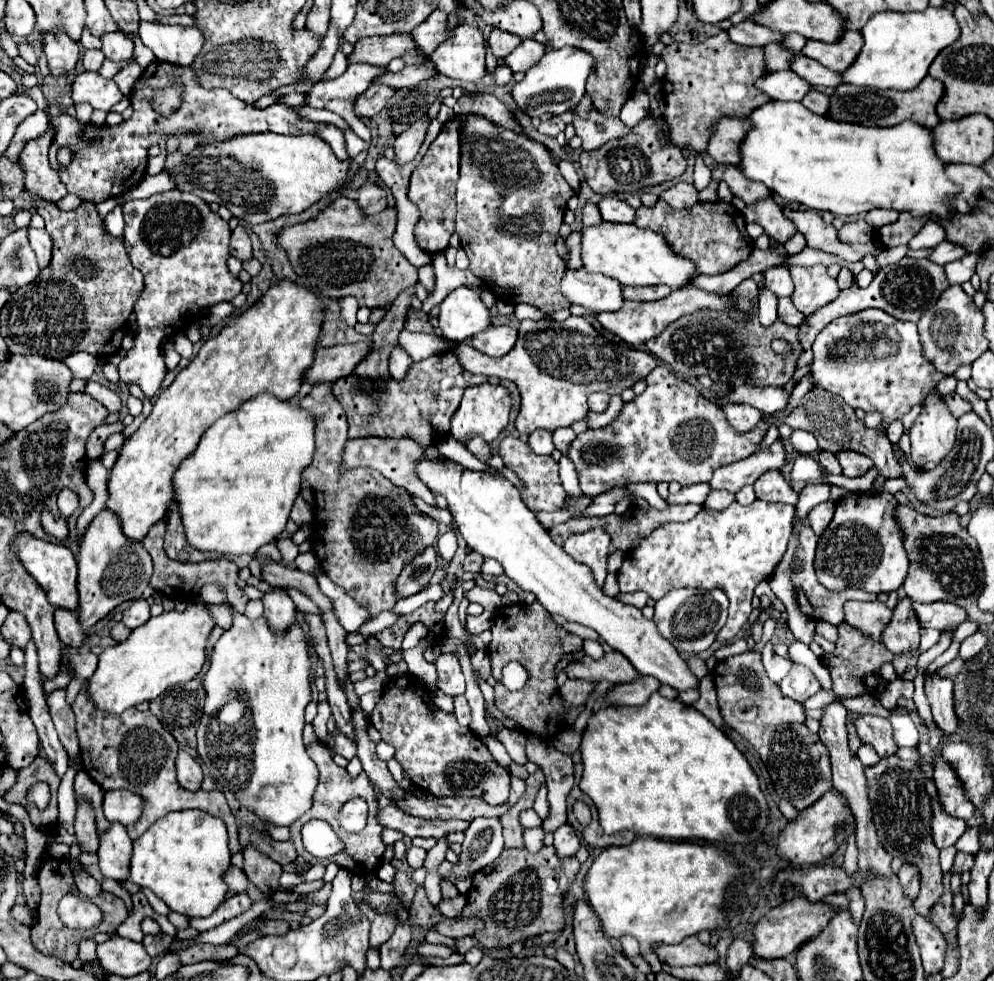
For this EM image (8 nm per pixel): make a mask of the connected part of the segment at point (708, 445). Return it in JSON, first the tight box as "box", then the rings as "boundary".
{"box":[568,365,768,497],"boundary":[[[658,365],[646,381],[646,391],[624,403],[610,425],[584,431],[572,441],[568,457],[578,471],[580,487],[586,495],[594,497],[612,487],[626,487],[640,481],[708,483],[714,469],[750,457],[768,429],[764,423],[758,423],[752,431],[736,435],[726,423],[722,409],[702,397],[698,387],[674,375],[666,365]]]}

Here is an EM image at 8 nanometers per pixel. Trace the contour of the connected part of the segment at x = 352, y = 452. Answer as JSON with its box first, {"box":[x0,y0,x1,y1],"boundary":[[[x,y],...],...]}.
{"box":[344,437,436,505],"boundary":[[[368,437],[368,439],[350,439],[346,443],[344,451],[344,467],[372,467],[380,471],[386,479],[390,479],[394,485],[404,487],[410,495],[424,499],[428,505],[436,505],[432,491],[418,479],[414,465],[422,459],[422,447],[412,439],[380,439],[380,437]]]}

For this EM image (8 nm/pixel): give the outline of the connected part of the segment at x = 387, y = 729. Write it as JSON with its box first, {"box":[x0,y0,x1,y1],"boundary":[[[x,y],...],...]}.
{"box":[372,675,510,805],"boundary":[[[402,675],[396,677],[388,683],[388,687],[384,689],[380,701],[376,703],[374,711],[372,711],[372,725],[378,729],[378,733],[382,735],[382,741],[390,743],[396,749],[394,759],[400,761],[400,765],[404,767],[404,771],[408,773],[410,781],[418,787],[418,789],[426,789],[436,797],[444,797],[444,795],[460,795],[460,797],[480,797],[490,805],[502,805],[508,799],[510,793],[510,771],[500,767],[494,757],[490,755],[488,747],[480,741],[480,737],[476,737],[476,733],[472,733],[466,727],[460,727],[460,723],[456,721],[454,713],[446,713],[438,707],[434,707],[430,693],[426,691],[428,687],[418,687],[422,685],[416,677],[412,675]]]}

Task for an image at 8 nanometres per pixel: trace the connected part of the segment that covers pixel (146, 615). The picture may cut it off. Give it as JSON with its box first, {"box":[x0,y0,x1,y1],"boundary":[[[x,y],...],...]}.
{"box":[122,599,150,629],"boundary":[[[138,599],[122,615],[124,615],[122,623],[126,627],[130,627],[130,629],[136,629],[136,627],[140,627],[142,623],[146,623],[150,619],[150,607],[148,607],[148,603],[144,599]]]}

